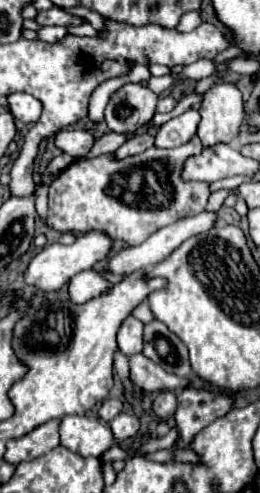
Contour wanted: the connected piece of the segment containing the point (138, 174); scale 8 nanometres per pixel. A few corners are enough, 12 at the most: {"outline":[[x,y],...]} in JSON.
{"outline":[[201,151],[75,161],[51,183],[47,225],[141,245],[205,211],[185,181]]}

